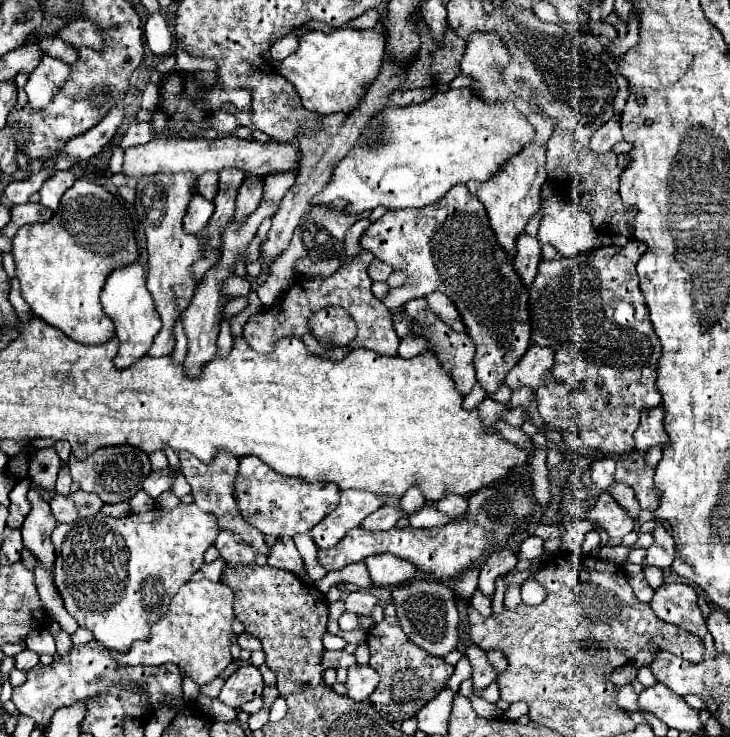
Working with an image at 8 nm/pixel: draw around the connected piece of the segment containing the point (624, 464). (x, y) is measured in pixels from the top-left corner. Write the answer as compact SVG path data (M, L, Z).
M633 449L631 453L623 455L621 461L617 461L615 481L633 487L641 509L653 511L653 505L657 505L657 493L653 493L653 473L655 471L643 463L643 453Z

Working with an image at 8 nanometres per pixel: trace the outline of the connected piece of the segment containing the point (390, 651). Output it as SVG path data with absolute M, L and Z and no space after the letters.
M385 617L381 623L373 625L367 633L367 645L371 649L369 665L381 677L369 701L383 717L387 717L387 721L405 721L415 717L427 701L445 689L447 679L453 675L453 665L445 663L441 657L431 657L419 649L419 645L409 641L397 617Z

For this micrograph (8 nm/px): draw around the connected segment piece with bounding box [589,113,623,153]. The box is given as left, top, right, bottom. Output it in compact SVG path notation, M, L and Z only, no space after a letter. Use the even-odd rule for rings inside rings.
M615 113L603 127L599 127L593 137L591 137L591 149L593 151L609 151L615 143L621 143L623 137L621 137L621 129L619 129L619 113ZM609 143L609 145L605 145Z

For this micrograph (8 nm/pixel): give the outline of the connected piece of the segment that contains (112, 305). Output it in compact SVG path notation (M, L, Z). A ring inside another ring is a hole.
M139 261L125 265L125 267L117 267L109 273L103 293L101 293L101 305L103 305L103 311L115 323L117 339L121 341L121 345L125 345L119 349L119 353L115 357L115 365L129 367L129 365L137 363L141 357L147 355L147 351L151 349L153 337L161 329L159 313L155 309L151 293L147 291L147 285L145 285L145 269Z

